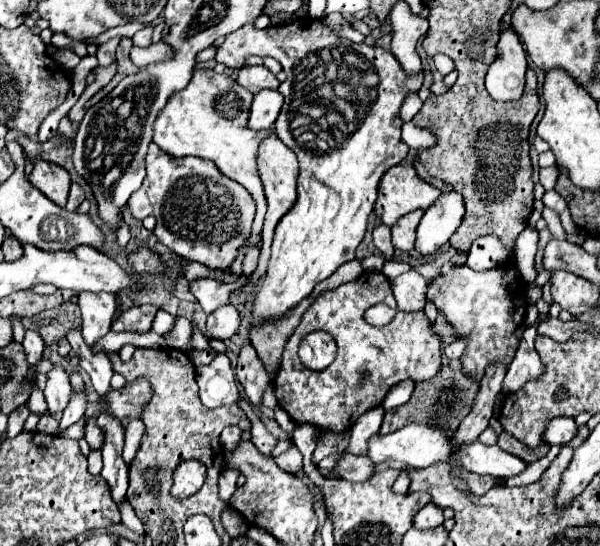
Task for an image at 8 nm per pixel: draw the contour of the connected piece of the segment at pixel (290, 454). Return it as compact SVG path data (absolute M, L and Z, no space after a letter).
M290 446L286 452L276 456L274 460L284 472L290 472L290 474L296 474L302 468L302 454L298 452L296 446Z

